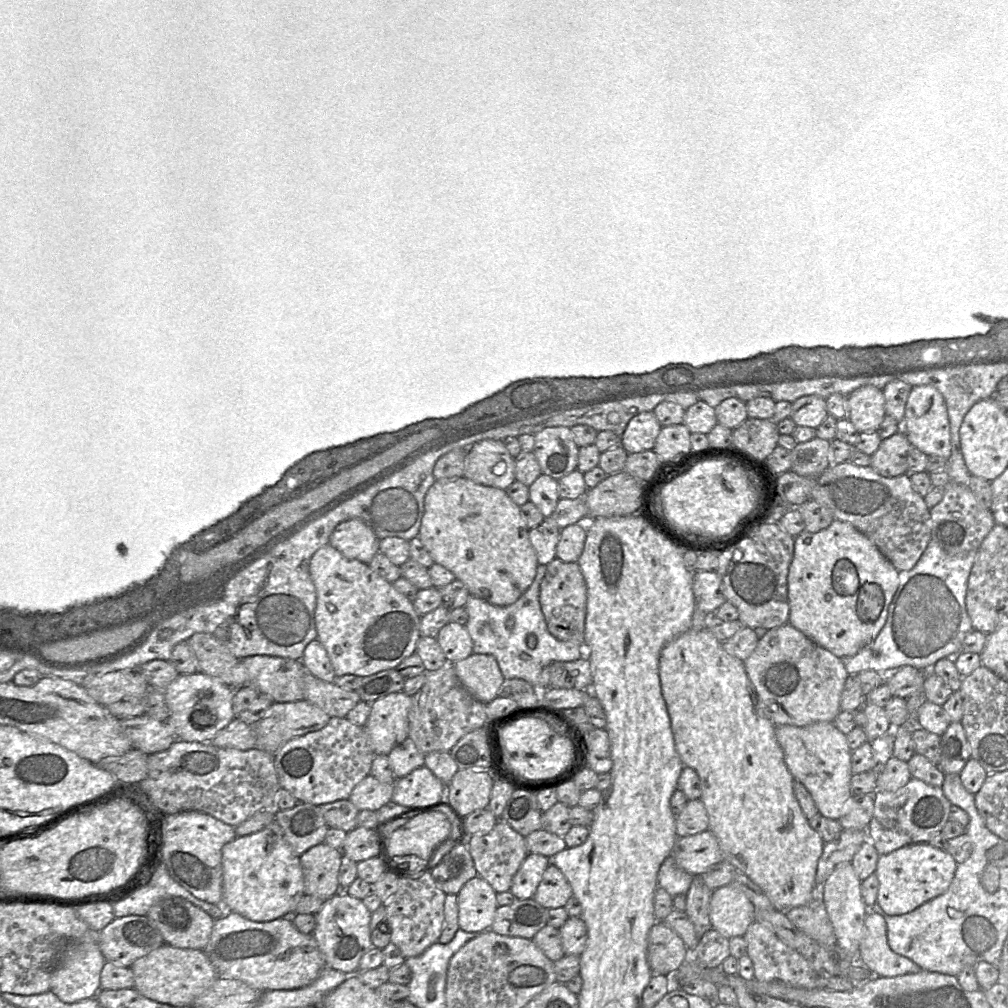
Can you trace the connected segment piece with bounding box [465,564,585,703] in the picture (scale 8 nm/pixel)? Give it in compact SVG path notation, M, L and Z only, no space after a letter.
M538 565L530 587L511 605L492 605L471 594L465 604L469 615L465 626L473 640L473 653L493 655L505 679L519 678L530 683L536 690L538 703L544 700L544 693L550 688L548 665L575 661L585 655L584 646L558 640L548 630L539 601L540 585L546 569L546 565Z

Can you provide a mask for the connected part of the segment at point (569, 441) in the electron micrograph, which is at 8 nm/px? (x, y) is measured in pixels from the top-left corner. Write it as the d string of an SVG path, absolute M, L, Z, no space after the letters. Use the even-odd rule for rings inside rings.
M549 427L534 435L532 450L541 472L555 480L577 469L579 447L566 427Z

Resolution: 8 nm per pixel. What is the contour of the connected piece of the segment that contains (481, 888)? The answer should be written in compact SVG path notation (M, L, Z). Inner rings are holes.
M478 875L467 881L457 894L459 927L466 932L491 931L498 908L496 895Z

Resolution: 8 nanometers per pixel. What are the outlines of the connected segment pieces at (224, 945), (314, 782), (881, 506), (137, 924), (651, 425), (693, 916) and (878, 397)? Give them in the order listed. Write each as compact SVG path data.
M228 911L214 921L212 934L203 951L216 969L218 978L240 980L259 992L307 986L326 967L313 934L300 932L291 917L256 922Z
M331 717L322 729L289 740L274 756L280 786L288 790L299 802L321 805L349 799L354 787L370 774L375 753L364 726L353 724L346 717Z
M850 462L831 465L817 477L811 500L829 508L835 520L848 522L864 534L898 572L912 569L931 540L929 509L923 497L913 489L907 474L886 478L870 466L857 466Z
M147 916L115 918L100 932L100 950L106 962L120 967L131 967L136 960L164 944Z
M653 412L633 417L621 436L621 446L627 454L653 450L661 425Z
M694 876L690 888L685 895L685 913L693 923L699 938L701 938L705 932L712 929L709 919L712 893L713 891L704 884L699 876Z
M864 385L853 391L847 399L847 419L859 432L875 432L885 412L885 401L880 389Z

